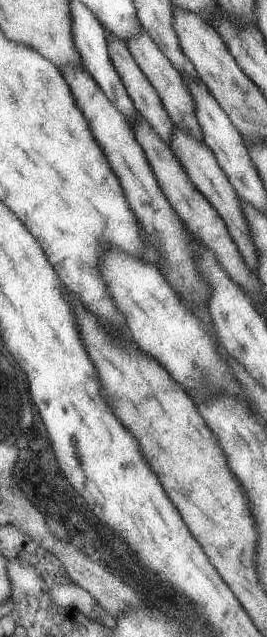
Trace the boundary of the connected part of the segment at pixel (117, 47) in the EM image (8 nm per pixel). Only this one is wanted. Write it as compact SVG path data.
M106 30L105 39L111 63L133 102L137 114L142 115L151 124L159 139L169 146L174 124L161 105L157 92L138 68L123 40Z

